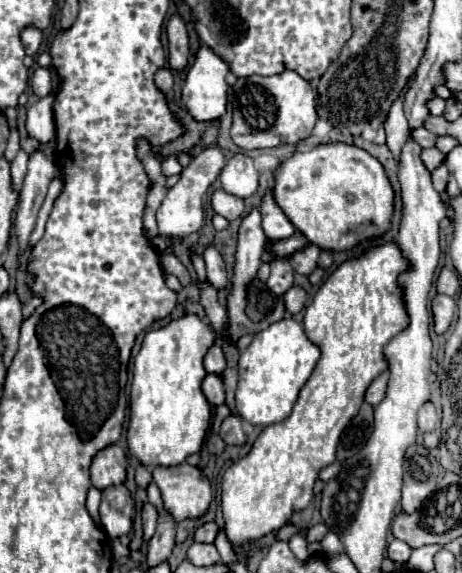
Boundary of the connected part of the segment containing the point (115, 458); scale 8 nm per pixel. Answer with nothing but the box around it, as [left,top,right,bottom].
[90,445,126,489]

